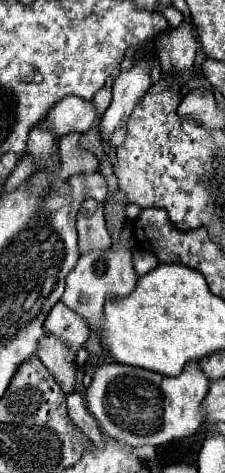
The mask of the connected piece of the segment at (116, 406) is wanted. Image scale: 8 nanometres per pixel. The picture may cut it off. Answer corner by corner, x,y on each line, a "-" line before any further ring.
195,360
185,364
181,376
175,378
111,362
97,368
85,400
89,412
105,434
125,440
131,446
161,446
189,438
197,432
203,420
201,402
207,396
207,390
209,378

